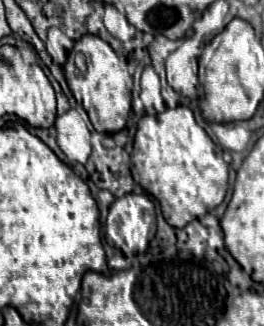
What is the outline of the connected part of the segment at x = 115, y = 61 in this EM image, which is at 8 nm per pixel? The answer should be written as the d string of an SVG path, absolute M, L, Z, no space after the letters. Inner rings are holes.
M85 35L75 43L75 51L81 51L87 57L87 73L82 73L75 66L74 54L68 55L63 66L68 86L76 101L85 107L89 119L93 121L95 131L99 133L117 133L125 127L127 115L131 111L131 91L133 91L133 77L129 75L129 61L127 57L115 53L109 43L95 35Z

